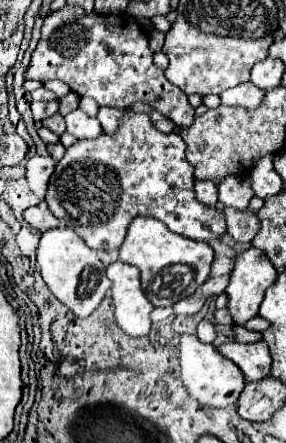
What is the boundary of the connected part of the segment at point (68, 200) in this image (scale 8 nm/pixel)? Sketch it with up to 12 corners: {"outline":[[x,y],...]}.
{"outline":[[127,110],[77,140],[45,202],[87,246],[115,250],[133,218],[221,238],[177,132]]}

